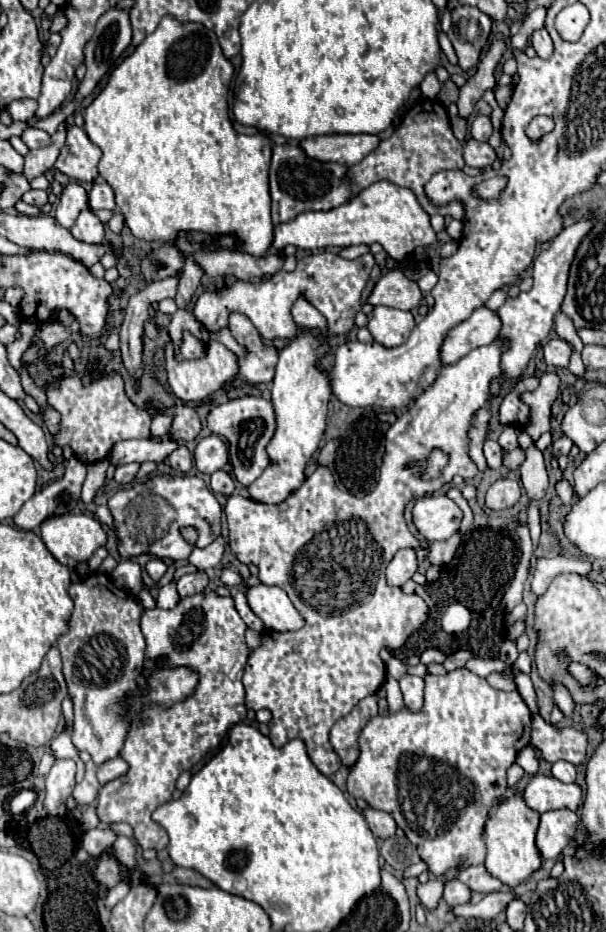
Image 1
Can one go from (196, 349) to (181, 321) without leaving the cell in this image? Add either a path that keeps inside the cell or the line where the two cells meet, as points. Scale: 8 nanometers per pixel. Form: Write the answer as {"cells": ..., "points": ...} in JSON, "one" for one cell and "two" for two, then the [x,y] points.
{"cells":"two","points":[[177,359],[180,355],[180,348],[183,346],[185,331],[198,338],[206,347]]}

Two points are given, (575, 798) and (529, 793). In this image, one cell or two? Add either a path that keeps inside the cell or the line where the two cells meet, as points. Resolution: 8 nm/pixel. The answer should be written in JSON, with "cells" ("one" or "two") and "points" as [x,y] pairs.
{"cells":"one","points":[[539,785]]}

